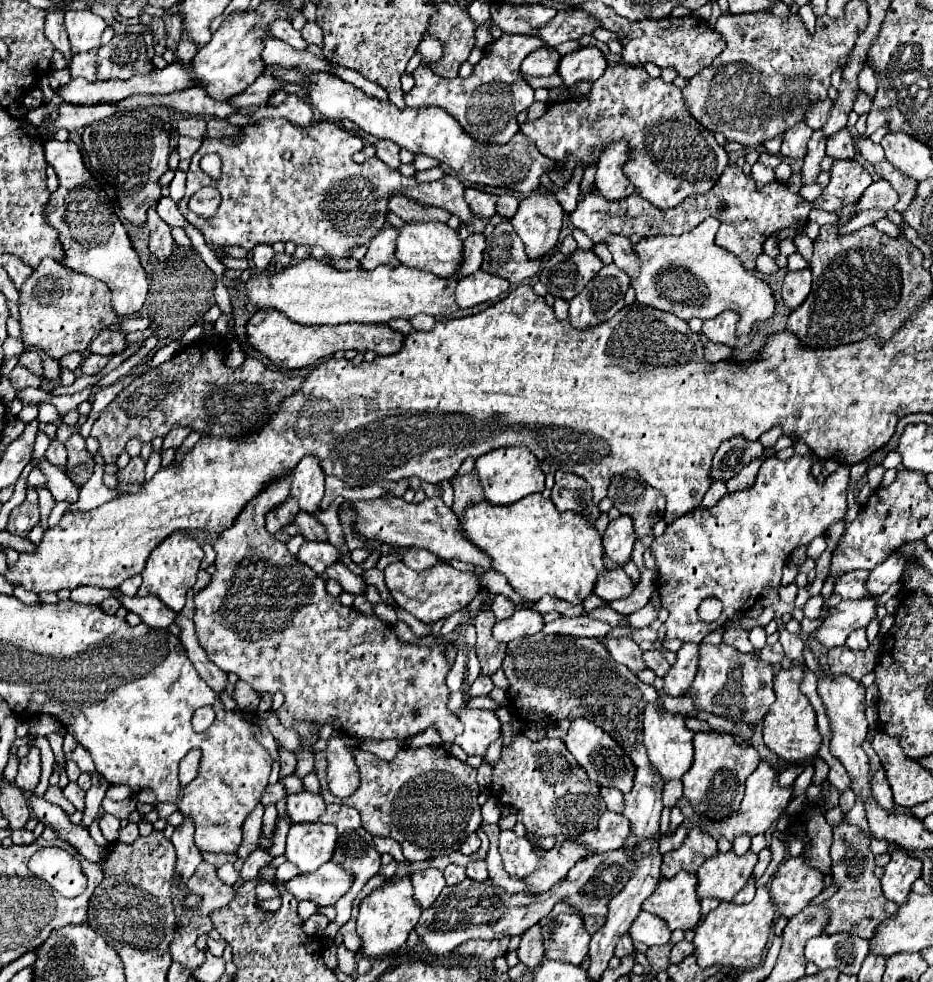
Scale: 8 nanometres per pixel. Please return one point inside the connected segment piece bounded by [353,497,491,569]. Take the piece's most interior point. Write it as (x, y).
(429, 524)

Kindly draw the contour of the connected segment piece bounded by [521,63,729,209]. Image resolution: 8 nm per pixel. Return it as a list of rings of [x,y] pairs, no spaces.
[[[609,65],[587,95],[550,104],[545,115],[521,125],[521,133],[559,165],[555,173],[549,173],[555,187],[565,187],[577,165],[587,169],[607,145],[627,139],[629,157],[623,171],[637,193],[659,209],[671,209],[693,193],[707,193],[729,163],[727,151],[715,141],[713,133],[693,121],[681,89],[649,77],[645,67],[639,65]]]

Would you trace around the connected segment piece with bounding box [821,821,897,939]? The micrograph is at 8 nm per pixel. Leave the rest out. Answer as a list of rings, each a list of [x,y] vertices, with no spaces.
[[[841,823],[833,827],[833,845],[831,845],[831,859],[833,859],[833,879],[837,885],[837,891],[831,899],[823,901],[821,907],[829,911],[827,929],[823,933],[835,935],[835,933],[851,933],[855,937],[869,939],[873,935],[873,929],[889,915],[897,911],[897,905],[893,901],[887,901],[881,893],[881,881],[873,875],[875,869],[875,855],[869,849],[869,839],[863,835],[863,831],[855,825]]]

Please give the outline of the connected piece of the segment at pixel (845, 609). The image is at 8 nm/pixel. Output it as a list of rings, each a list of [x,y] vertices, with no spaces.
[[[873,597],[859,601],[841,601],[837,607],[829,609],[829,615],[823,619],[815,637],[825,647],[843,645],[851,631],[867,627],[877,615],[877,601]]]

